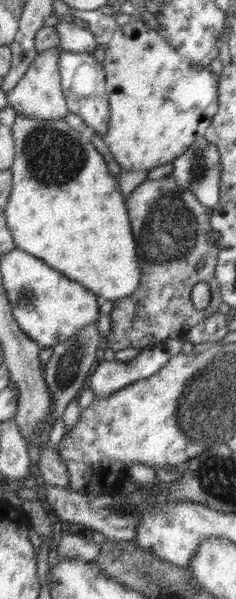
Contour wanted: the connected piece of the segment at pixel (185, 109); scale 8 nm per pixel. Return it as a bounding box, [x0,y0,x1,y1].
[101,20,218,170]

